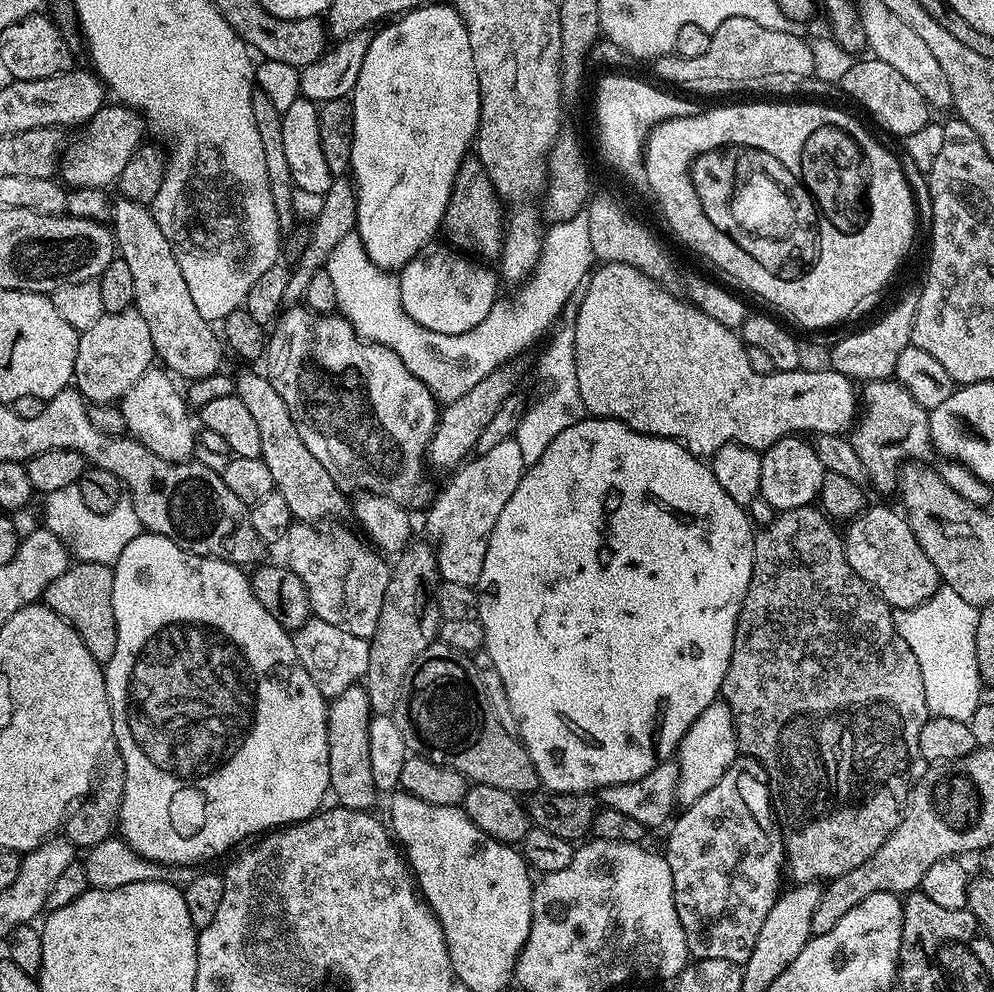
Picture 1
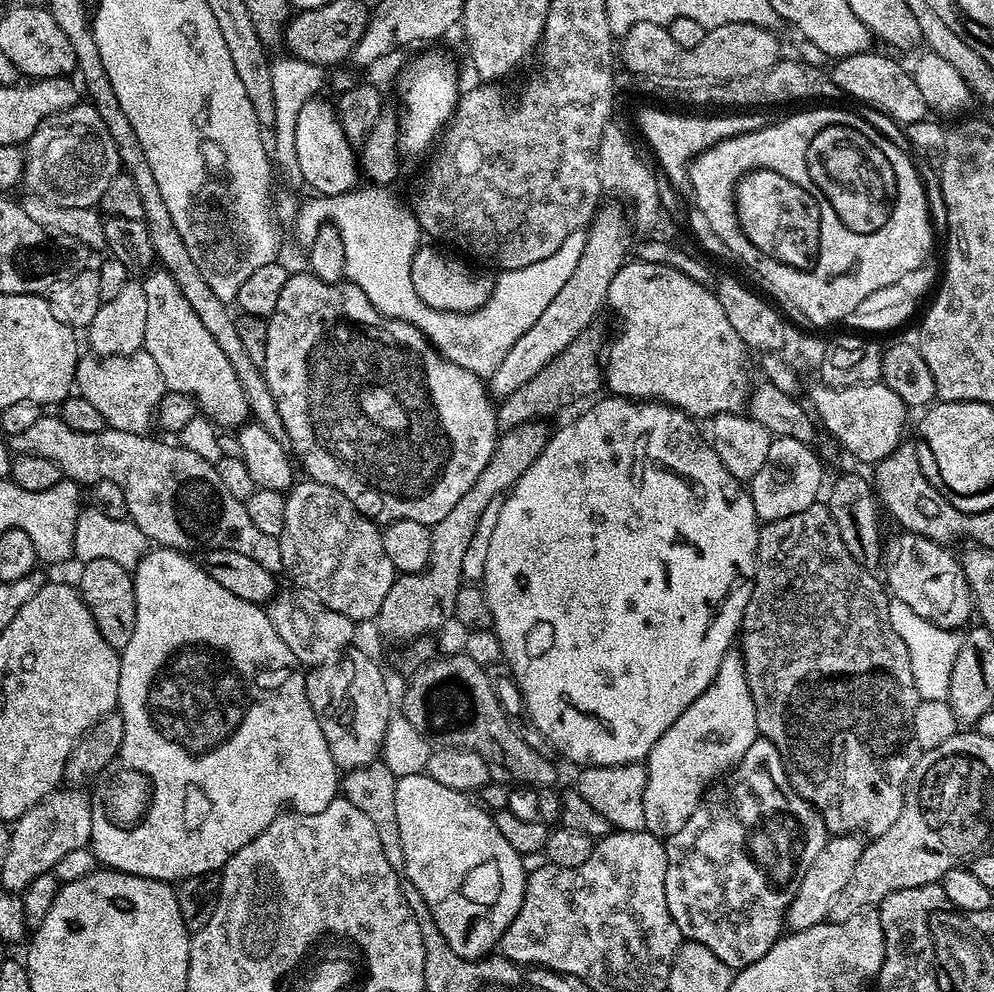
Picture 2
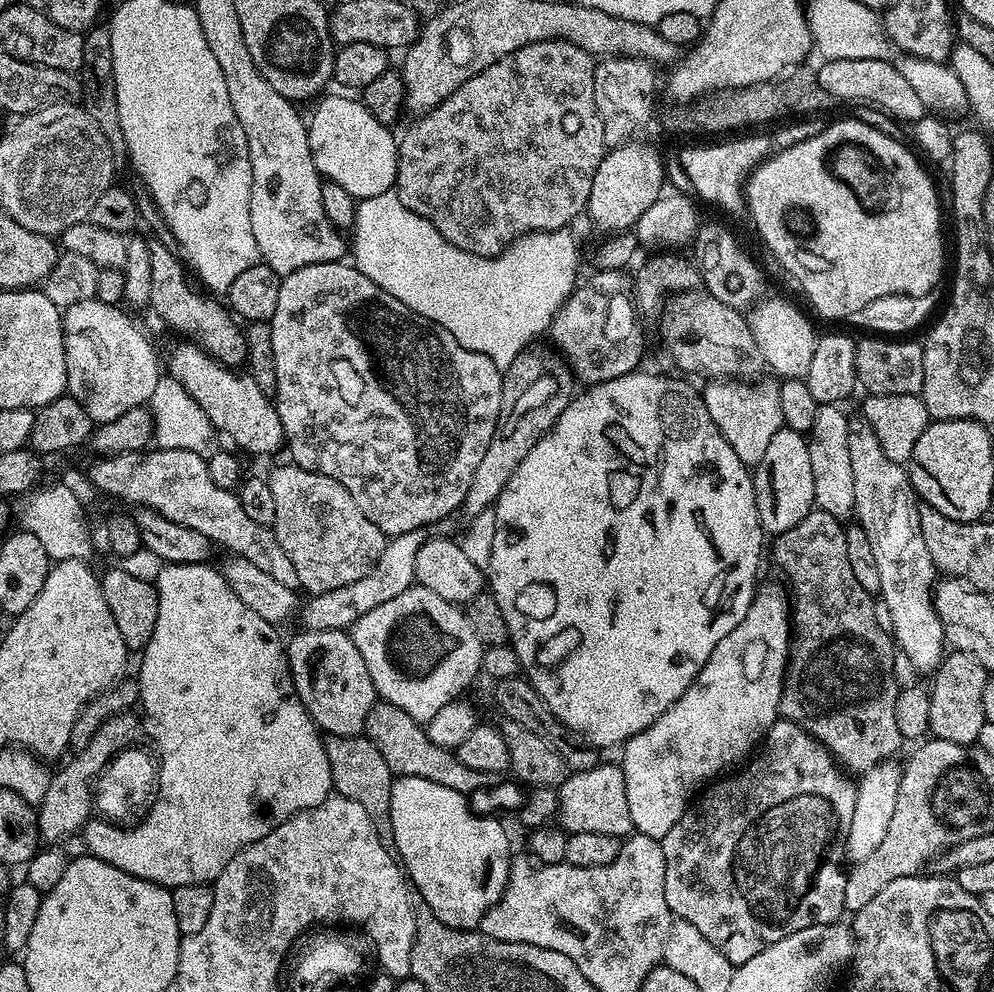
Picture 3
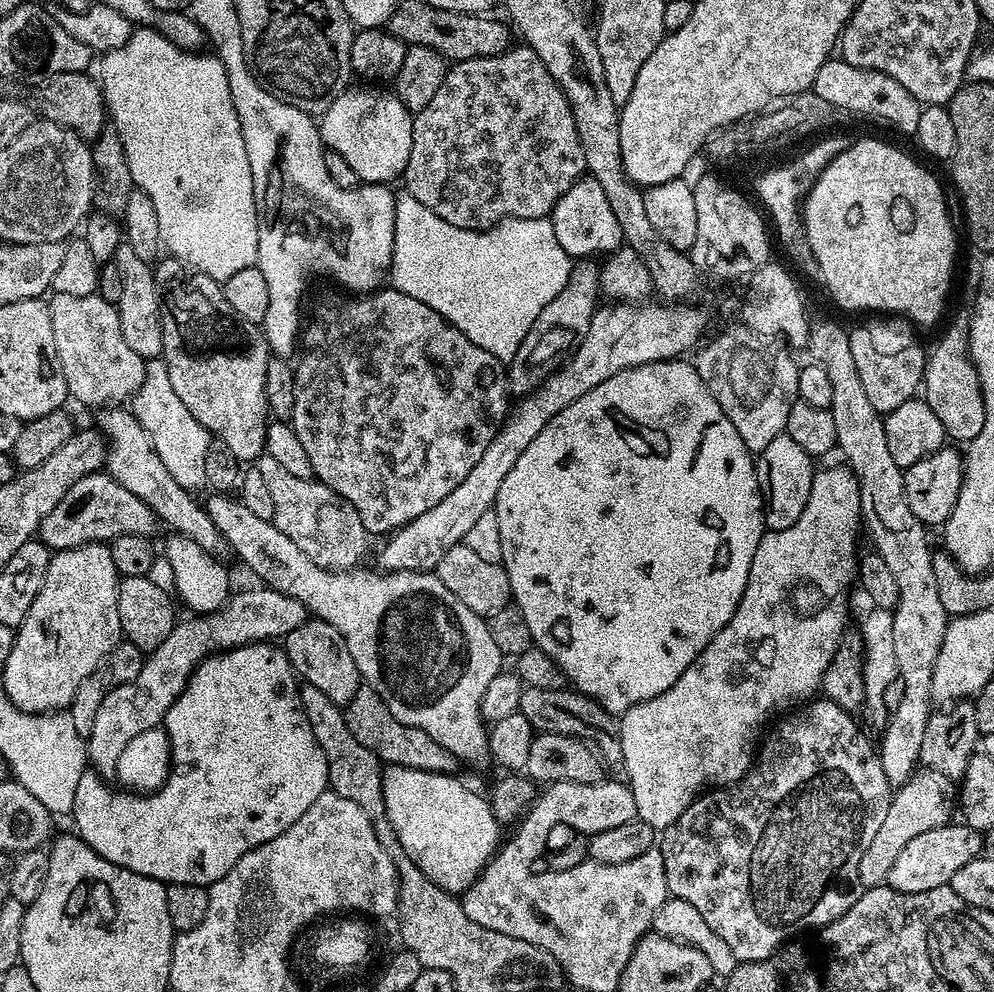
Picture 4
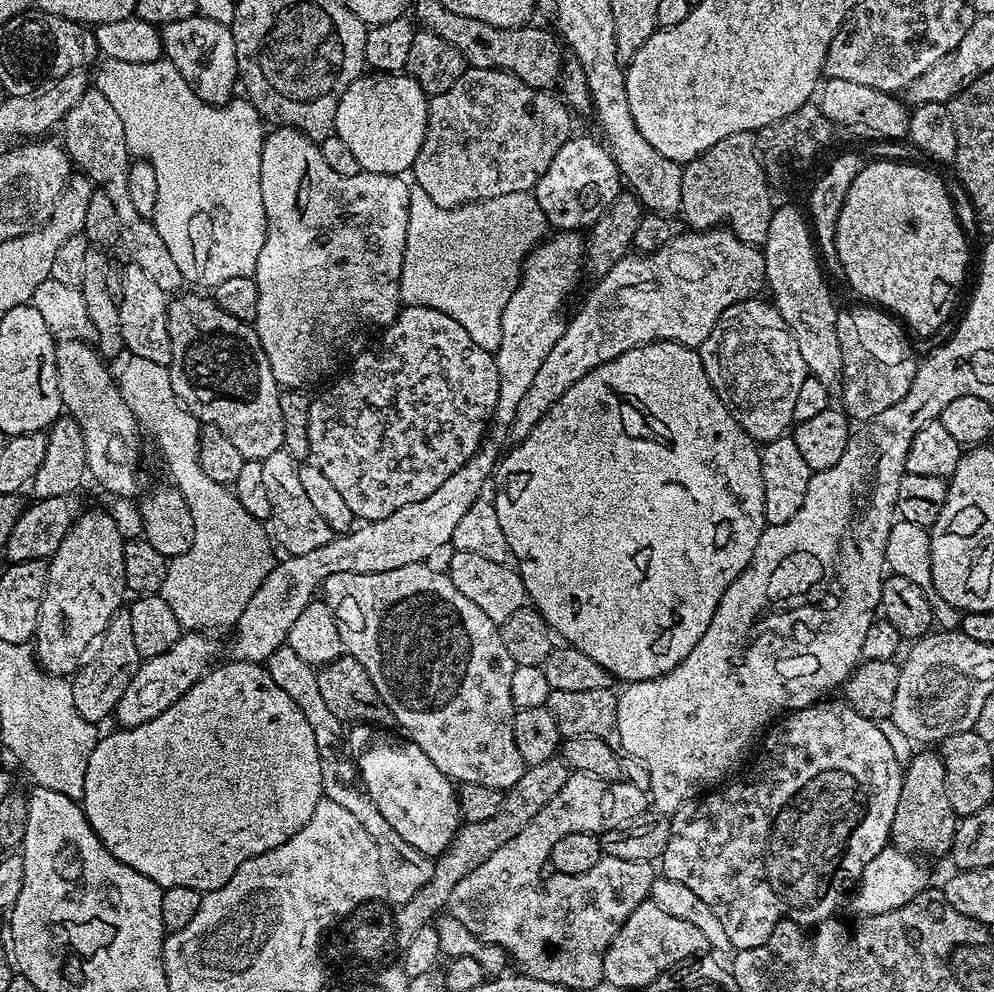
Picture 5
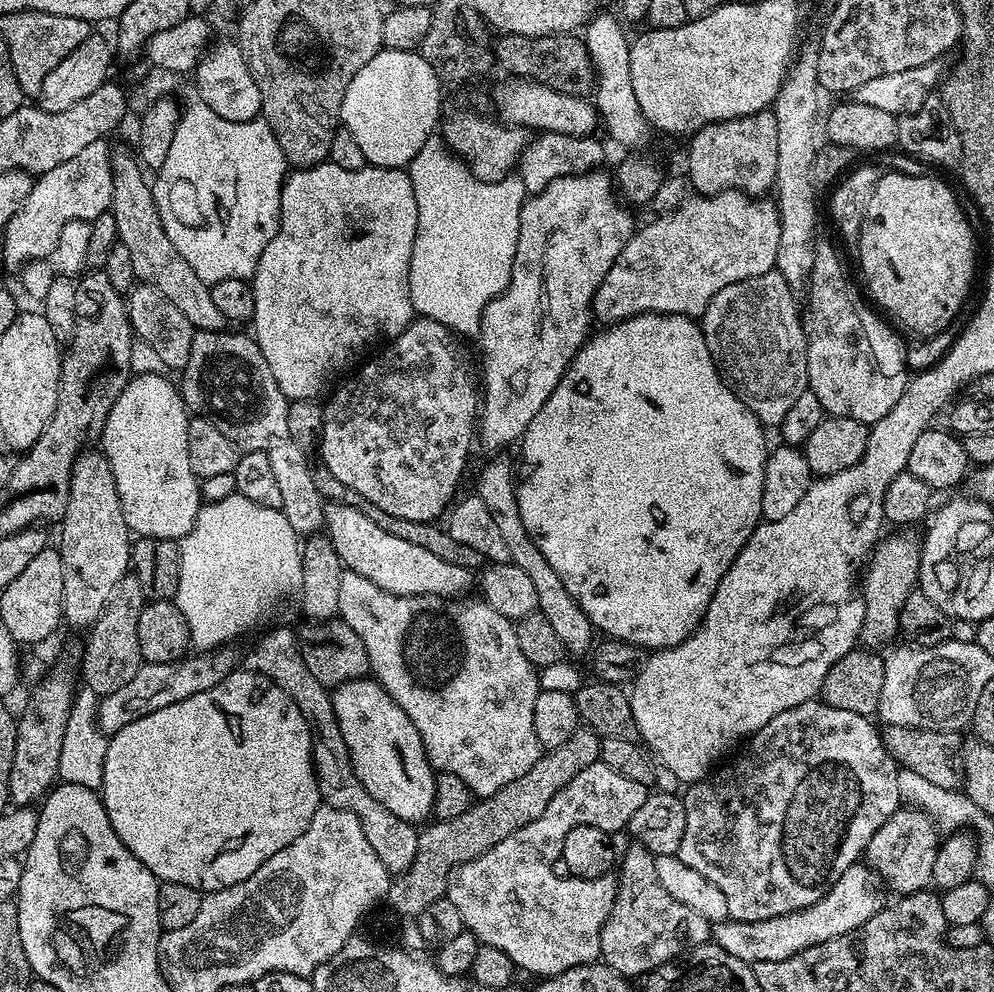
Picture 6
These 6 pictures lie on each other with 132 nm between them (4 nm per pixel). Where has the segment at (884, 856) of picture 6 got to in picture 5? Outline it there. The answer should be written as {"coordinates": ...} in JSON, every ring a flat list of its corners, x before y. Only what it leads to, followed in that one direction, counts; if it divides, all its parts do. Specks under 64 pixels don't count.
{"coordinates":[[936,750,917,751,903,769,902,794,898,794,890,840,902,852,947,857,952,851,958,817,954,806,950,806,944,757,939,751,932,751]]}

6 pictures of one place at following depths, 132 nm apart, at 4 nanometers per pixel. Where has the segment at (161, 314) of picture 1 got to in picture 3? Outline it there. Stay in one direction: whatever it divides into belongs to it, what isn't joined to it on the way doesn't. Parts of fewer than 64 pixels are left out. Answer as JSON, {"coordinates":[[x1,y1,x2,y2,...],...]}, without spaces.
{"coordinates":[[180,343,184,344,173,346,168,364,166,360,167,375,173,376,184,387,186,394,190,394,190,398,194,398,194,402,198,402,198,406,206,410,206,418,210,418,212,427,223,435,225,432,237,444,235,447,241,453,264,456,267,452,278,451,279,448,281,451,286,444,282,418,278,418,278,410,269,393,258,390,258,382,254,382,243,371,215,360,199,344]]}

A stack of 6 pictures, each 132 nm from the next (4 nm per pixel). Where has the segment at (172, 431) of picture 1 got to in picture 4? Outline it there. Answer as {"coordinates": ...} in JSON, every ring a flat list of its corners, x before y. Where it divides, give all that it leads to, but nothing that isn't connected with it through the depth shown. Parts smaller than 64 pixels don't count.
{"coordinates":[[55,294,51,299,47,301,47,306,50,310,50,322,54,326,56,363,64,375,69,397,88,408,96,408,95,410,120,406,131,401,144,380,146,361,134,354,134,350,130,350,126,343,126,338,122,338,120,314,116,311,115,304,106,302,98,294,86,298,77,298,74,294]]}

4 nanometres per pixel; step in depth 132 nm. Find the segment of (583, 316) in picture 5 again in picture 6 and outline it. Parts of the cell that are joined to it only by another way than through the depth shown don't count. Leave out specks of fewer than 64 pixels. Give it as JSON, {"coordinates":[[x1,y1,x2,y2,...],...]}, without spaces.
{"coordinates":[[735,190,731,192,719,192,713,196,702,196,699,194,693,195,689,198,685,204,678,206,678,210,673,212,665,212,663,214,657,215,656,220,652,220,648,225,637,227,636,231,632,233,632,236,626,242,626,246,622,250,622,254,618,254,618,258,614,262,614,266,610,266,610,270,606,274,606,278,602,282,602,286,598,286,596,291,596,297,592,300,592,315,597,321,601,320,601,325,611,326,614,324,619,324,621,320,629,320,632,316,640,316,644,312,665,312,666,314,678,314,679,316,690,316,693,318,703,317,706,306,710,306,710,298,714,298,714,294,718,294,718,290,726,290,726,286,730,286,734,282,742,282,746,278,756,278,758,274,764,274,766,272,771,272,776,267,776,259,778,258,778,238,782,238,782,226,780,225,780,212,776,209,776,201,772,198,753,198,748,195,747,192,737,192]]}

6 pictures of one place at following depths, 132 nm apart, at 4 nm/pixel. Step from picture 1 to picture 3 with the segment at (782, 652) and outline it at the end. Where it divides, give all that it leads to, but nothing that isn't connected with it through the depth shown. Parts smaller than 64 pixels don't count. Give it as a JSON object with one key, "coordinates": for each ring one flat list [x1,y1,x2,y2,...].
{"coordinates":[[813,507,812,512,806,514,806,518,802,518,802,522,798,522,798,526,790,526,790,530,779,533,773,540,776,541,772,544,772,560,776,563,777,570,788,579,790,619,794,629,788,670,784,673,784,689,780,699,779,715,783,719,794,721,800,728,806,729,815,740,819,740,832,753,836,763,847,769,849,773,863,774,869,772,874,765,891,761,895,757,892,755,899,750,900,744,902,745,902,737,898,730,898,718,894,718,894,702,898,698,900,688,898,687,896,672,892,669,897,653,893,637,890,635,889,629,882,623,882,616,878,611,878,604,873,593,862,590,858,577,850,567,850,557,846,554,846,528,841,519,824,512,818,507]]}

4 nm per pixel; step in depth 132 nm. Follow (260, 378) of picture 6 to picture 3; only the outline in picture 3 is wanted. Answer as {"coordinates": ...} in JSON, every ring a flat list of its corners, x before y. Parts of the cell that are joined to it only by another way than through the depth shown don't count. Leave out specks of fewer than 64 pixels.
{"coordinates":[[152,242,148,246,150,250,150,290,152,291,151,311,156,311,174,331,184,335,181,337,199,344,208,355,219,360,221,364,243,365,248,358,244,337,245,329,221,301,221,305,216,301,219,299,215,295,205,294,199,287,192,288,191,282,188,281,189,273,181,257,179,255,176,257,168,247,169,245,164,242]]}

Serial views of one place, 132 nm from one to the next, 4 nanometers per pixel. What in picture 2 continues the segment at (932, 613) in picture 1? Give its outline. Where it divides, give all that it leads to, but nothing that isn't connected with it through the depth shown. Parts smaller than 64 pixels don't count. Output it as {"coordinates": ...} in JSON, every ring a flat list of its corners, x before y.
{"coordinates":[[889,599,888,617,890,626,894,626,894,634,906,642,906,650,910,652,910,670,914,674,914,686,921,700,947,700,950,690,950,670,954,670,954,658,958,658,958,650,962,639,959,631,943,628,910,610,906,602]]}

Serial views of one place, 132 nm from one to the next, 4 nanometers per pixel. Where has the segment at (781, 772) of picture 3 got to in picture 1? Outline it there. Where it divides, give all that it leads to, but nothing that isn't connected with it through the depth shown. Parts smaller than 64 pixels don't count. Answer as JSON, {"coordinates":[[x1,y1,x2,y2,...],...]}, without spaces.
{"coordinates":[[741,755,698,802,687,805,683,811,671,821,666,857,673,875,674,906,685,930,686,946,696,960,718,958,742,966,750,958,754,942,758,942,770,906,774,906,780,896,780,876,782,880,786,872,784,839,772,811,768,776,759,762]]}

